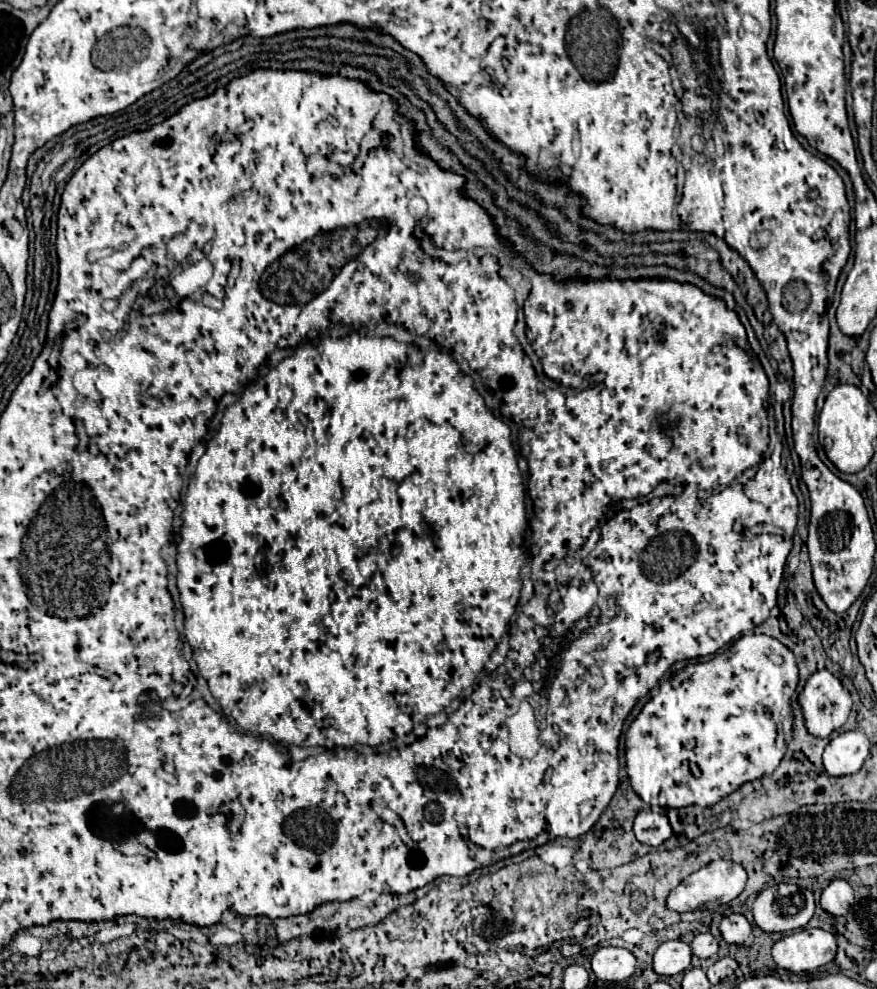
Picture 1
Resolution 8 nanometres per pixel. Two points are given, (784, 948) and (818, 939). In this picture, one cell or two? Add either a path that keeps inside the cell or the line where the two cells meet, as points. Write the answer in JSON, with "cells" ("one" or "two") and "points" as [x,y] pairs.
{"cells":"one","points":[[801,942]]}

